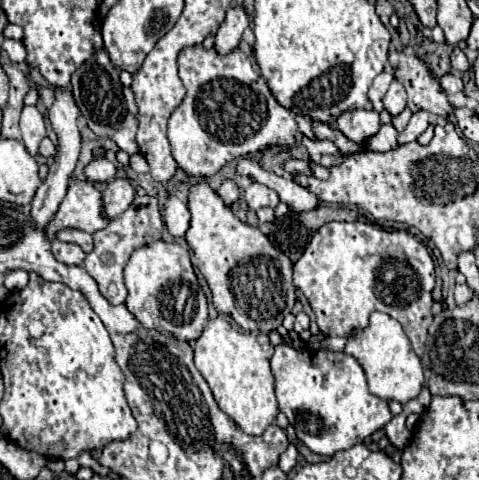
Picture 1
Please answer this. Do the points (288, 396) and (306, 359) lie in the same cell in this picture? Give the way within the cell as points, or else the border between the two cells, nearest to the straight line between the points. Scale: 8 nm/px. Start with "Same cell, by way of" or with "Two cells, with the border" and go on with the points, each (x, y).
Same cell, by way of (292, 375)

